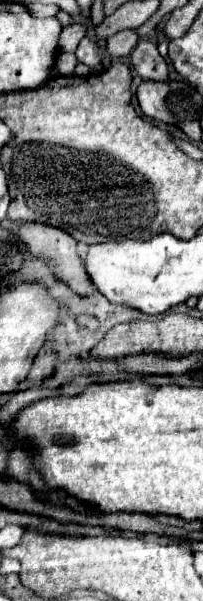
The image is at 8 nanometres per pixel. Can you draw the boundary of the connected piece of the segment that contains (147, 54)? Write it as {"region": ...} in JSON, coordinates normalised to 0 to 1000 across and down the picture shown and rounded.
{"region":[[[695,67],[645,87],[645,106],[704,133],[823,133],[823,103],[734,67]]]}

